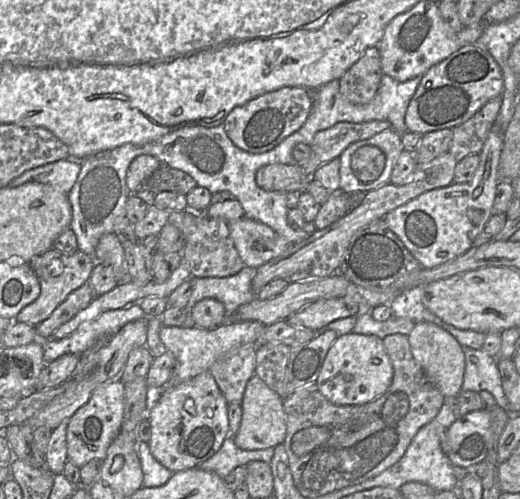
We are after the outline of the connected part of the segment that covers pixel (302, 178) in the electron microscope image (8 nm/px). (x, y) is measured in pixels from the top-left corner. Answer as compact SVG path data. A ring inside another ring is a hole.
M297 163L262 166L256 172L255 179L257 185L264 190L284 192L304 192L313 180Z

